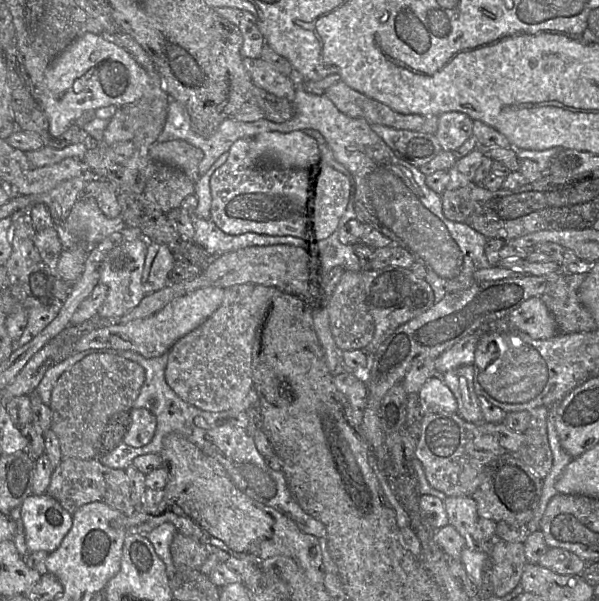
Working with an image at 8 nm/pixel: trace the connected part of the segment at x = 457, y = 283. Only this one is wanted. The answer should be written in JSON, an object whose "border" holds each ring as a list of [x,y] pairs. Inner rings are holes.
{"border":[[[295,80],[295,96],[292,101],[294,115],[291,119],[275,123],[265,119],[240,122],[226,118],[208,138],[196,134],[191,128],[190,115],[179,102],[170,99],[159,143],[183,140],[200,149],[203,158],[198,165],[202,176],[231,145],[242,138],[251,138],[266,131],[287,133],[314,129],[331,148],[334,158],[352,174],[356,183],[355,213],[362,224],[369,224],[393,241],[393,247],[407,250],[416,263],[426,269],[425,280],[434,292],[435,303],[445,295],[470,288],[475,271],[491,267],[484,249],[486,237],[470,226],[447,219],[442,211],[441,195],[425,183],[426,176],[419,168],[400,159],[362,118],[352,118],[340,112],[325,96],[306,92]]]}

